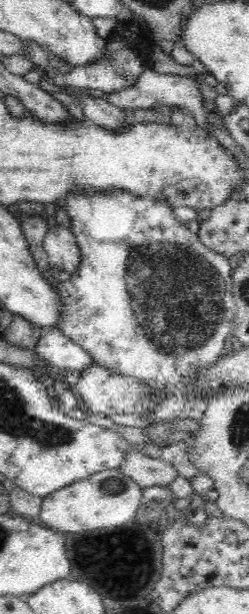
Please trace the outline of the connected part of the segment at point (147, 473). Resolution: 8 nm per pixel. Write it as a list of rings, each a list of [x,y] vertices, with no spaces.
[[[138,452],[130,453],[121,472],[129,475],[142,488],[153,486],[170,489],[170,484],[180,477],[172,464]]]

